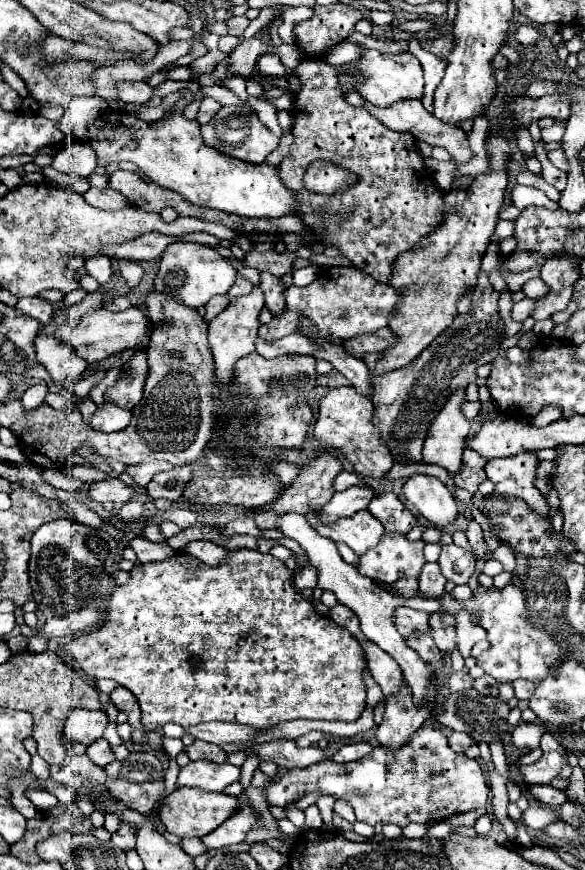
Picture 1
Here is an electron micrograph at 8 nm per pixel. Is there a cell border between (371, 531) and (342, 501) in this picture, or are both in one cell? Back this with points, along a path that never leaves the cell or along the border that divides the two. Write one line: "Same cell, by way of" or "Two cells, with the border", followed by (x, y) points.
Two cells, with the border (321, 510), (322, 519), (325, 522), (331, 523), (337, 520), (337, 518), (347, 517), (351, 514), (355, 514), (355, 512), (360, 512), (368, 509)

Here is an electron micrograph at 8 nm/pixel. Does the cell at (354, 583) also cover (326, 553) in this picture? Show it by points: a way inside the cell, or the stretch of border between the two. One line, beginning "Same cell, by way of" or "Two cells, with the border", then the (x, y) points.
Same cell, by way of (340, 568)

